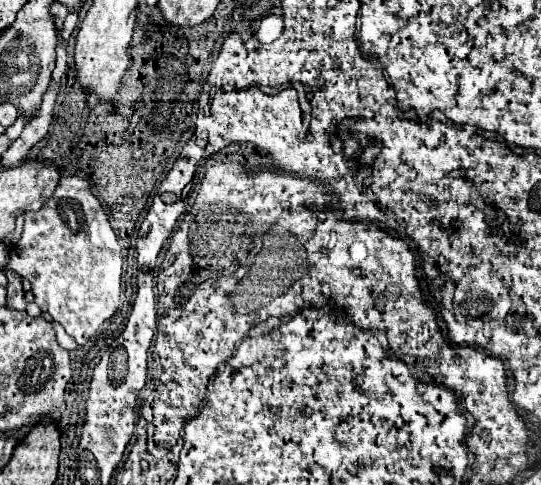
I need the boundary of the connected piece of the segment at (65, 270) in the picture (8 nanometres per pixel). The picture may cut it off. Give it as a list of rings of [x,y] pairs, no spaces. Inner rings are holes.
[[[78,176],[60,178],[54,196],[40,210],[24,214],[24,232],[20,242],[12,246],[6,268],[14,270],[32,284],[34,302],[40,310],[58,320],[78,344],[86,344],[86,340],[92,338],[120,306],[122,250],[102,204],[92,194],[90,184]]]

